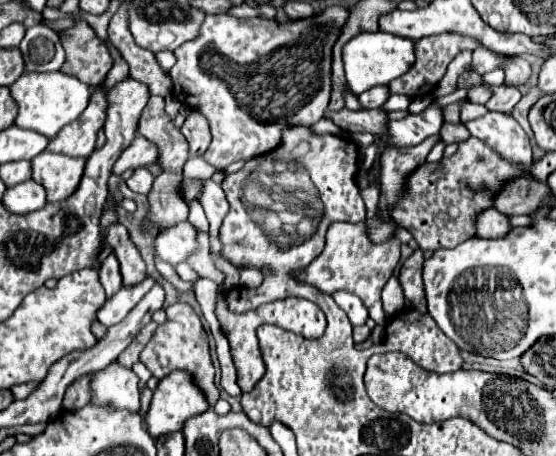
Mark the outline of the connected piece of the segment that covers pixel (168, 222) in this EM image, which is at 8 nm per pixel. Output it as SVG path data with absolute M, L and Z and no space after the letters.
M149 97L149 103L145 105L141 119L139 119L139 127L137 127L137 133L141 133L145 139L149 139L157 145L157 149L159 149L157 163L163 169L161 175L155 177L153 189L147 195L149 207L151 207L149 219L157 223L157 229L165 229L175 223L187 221L187 215L189 215L189 207L183 201L183 165L189 159L189 147L187 147L185 137L179 133L179 129L175 129L173 121L167 117L163 107L165 107L163 97Z

